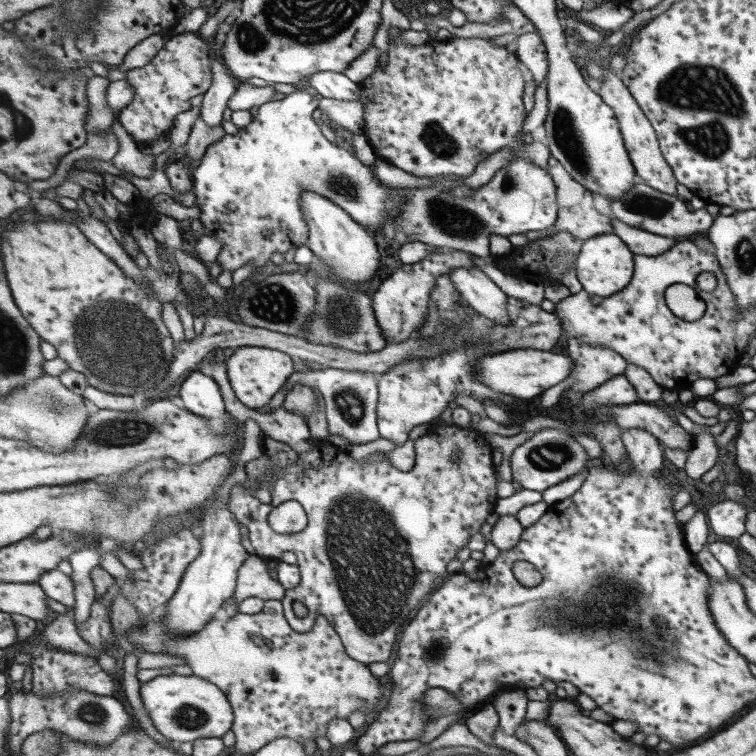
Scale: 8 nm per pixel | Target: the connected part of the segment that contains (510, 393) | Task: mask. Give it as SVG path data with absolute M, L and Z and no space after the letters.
M511 349L493 353L481 359L475 367L475 376L488 388L503 394L506 398L531 399L545 390L555 387L574 374L573 356L568 353L553 353L536 349Z

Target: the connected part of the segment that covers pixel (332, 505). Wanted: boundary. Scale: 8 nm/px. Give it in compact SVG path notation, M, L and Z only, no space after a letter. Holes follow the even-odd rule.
M440 427L431 428L427 433L418 439L414 440L414 447L416 451L416 460L413 468L408 472L401 472L399 468L395 468L389 460L380 459L373 464L363 465L361 460L351 460L338 446L331 444L328 440L316 441L315 448L308 454L298 455L295 464L287 465L285 472L281 477L276 477L273 483L273 490L271 493L271 501L268 504L261 502L259 498L255 498L252 488L245 488L242 481L244 479L236 479L232 488L231 509L233 514L237 516L237 520L241 520L241 524L247 527L249 531L249 540L255 548L256 553L267 557L282 558L284 552L295 552L298 556L298 565L301 571L301 584L295 588L287 589L285 598L283 598L285 614L289 618L291 626L299 632L307 632L315 626L316 618L319 614L323 614L340 634L340 638L344 641L344 646L349 654L355 660L363 662L363 664L373 664L373 662L387 662L393 650L393 644L397 640L399 630L403 630L401 626L407 624L407 618L411 618L409 614L422 606L423 598L431 596L433 591L441 587L447 580L449 572L447 572L447 564L453 559L460 556L463 548L469 546L470 539L478 534L481 526L485 524L487 516L495 512L497 499L497 480L496 480L496 465L493 464L493 446L487 440L484 434L476 432L473 428L457 428L457 427ZM458 456L460 460L457 463L452 462L452 457ZM289 501L300 502L308 514L308 526L302 532L283 535L273 531L271 525L268 525L269 515L272 514L273 509ZM293 602L301 602L308 609L307 614L298 618L293 613Z

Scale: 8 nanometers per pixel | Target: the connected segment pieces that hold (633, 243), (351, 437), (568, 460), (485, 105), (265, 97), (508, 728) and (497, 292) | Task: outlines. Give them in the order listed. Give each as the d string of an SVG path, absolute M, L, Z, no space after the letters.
M611 217L612 232L627 245L633 255L657 256L667 252L677 240L673 237L659 236L651 232L645 232L639 228L633 228Z
M337 368L295 371L285 382L282 392L287 394L295 384L314 387L325 402L328 431L331 435L343 437L352 444L369 444L380 436L378 428L379 374L375 372L349 371Z
M545 428L536 432L516 448L510 462L514 479L519 480L523 488L537 492L569 480L571 476L583 472L592 464L583 450L583 445L575 441L573 434L559 428Z
M389 29L387 65L376 70L360 83L359 102L365 106L365 135L370 138L377 154L392 165L417 177L472 175L477 166L505 148L513 150L513 159L533 160L541 168L549 169L552 152L549 147L533 148L521 136L528 116L525 106L525 76L519 70L519 57L509 44L497 48L490 40L481 38L448 38L413 46L399 40L402 30Z
M239 80L237 83L237 91L233 93L233 97L229 100L229 109L248 110L254 113L261 105L267 102L273 102L279 95L275 93L273 83L269 83L265 87L253 86L248 80Z
M525 688L506 691L493 703L499 708L500 725L507 734L515 735L517 727L527 718L529 698Z
M457 268L449 272L455 281L457 289L461 291L462 297L477 312L487 316L503 326L513 324L509 316L509 295L503 292L485 272L476 268Z

